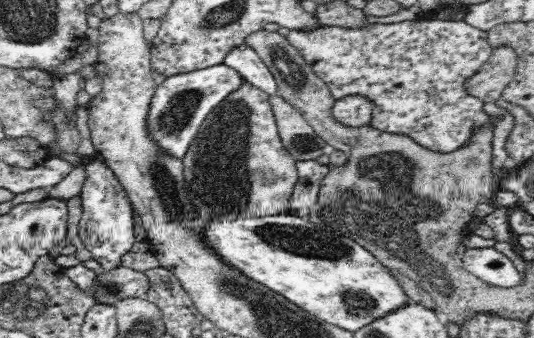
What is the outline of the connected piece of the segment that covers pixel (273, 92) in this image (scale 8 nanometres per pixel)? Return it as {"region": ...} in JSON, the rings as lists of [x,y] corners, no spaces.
{"region":[[[246,44],[234,46],[226,54],[224,63],[226,63],[226,66],[238,71],[244,80],[250,82],[250,84],[262,89],[271,96],[278,96],[274,75],[252,47]]]}

